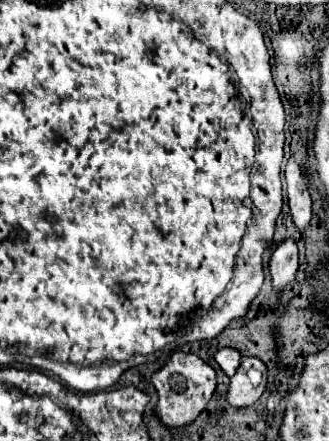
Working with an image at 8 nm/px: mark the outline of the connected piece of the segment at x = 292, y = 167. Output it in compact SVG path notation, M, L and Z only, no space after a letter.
M291 157L285 167L285 179L287 179L287 199L289 199L289 209L295 225L303 229L311 221L311 197L303 181L303 173L299 163Z

